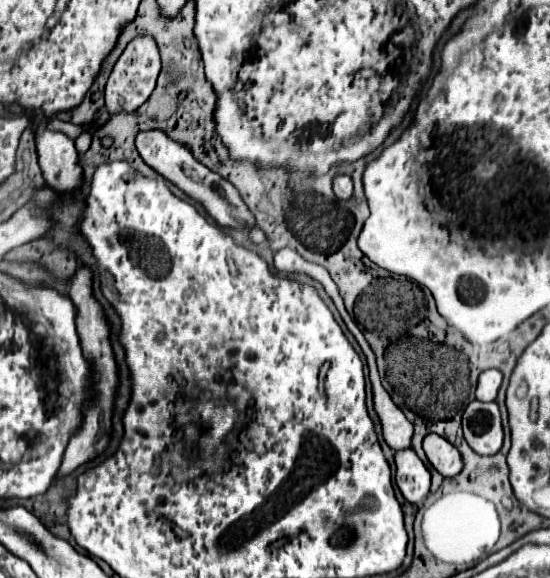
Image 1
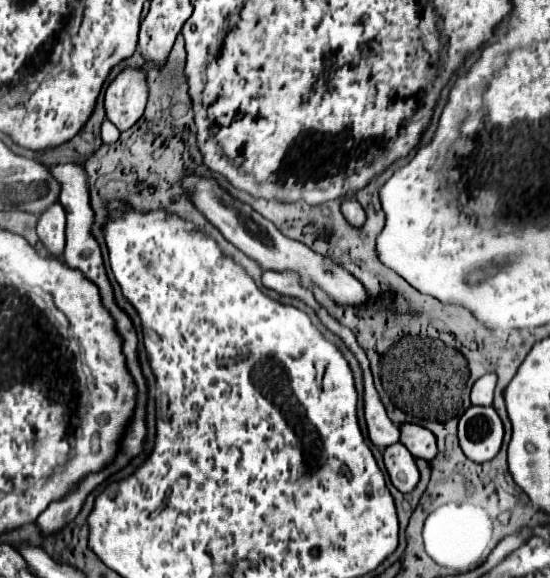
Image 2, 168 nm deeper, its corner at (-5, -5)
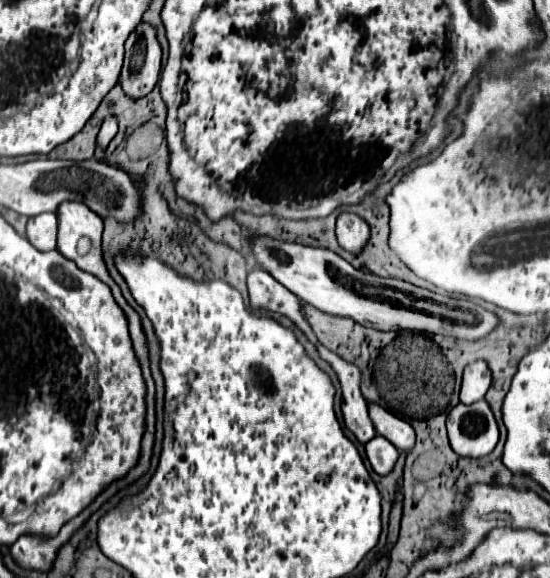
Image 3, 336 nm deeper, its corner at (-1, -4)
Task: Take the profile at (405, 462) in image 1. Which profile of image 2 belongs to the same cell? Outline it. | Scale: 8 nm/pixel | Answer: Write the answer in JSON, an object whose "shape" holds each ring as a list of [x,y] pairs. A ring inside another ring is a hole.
{"shape":[[[395,443],[385,449],[385,467],[389,471],[391,483],[401,493],[415,491],[421,475],[415,465],[415,457],[409,453],[409,449],[403,447],[403,443]]]}

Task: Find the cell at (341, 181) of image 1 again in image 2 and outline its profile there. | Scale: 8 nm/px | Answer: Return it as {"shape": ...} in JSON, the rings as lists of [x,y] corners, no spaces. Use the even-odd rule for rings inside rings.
{"shape":[[[343,199],[341,211],[343,211],[345,219],[347,219],[349,223],[353,223],[353,227],[361,227],[361,225],[365,223],[365,211],[363,211],[363,207],[359,205],[357,199]]]}

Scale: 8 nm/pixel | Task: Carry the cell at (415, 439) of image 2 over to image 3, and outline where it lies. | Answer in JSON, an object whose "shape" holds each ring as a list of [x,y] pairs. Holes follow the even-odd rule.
{"shape":[[[369,402],[367,406],[369,406],[369,418],[373,418],[373,428],[377,430],[379,436],[387,438],[399,450],[407,452],[407,450],[413,448],[415,432],[413,432],[413,428],[405,420],[393,416],[385,408],[377,406],[375,402]]]}

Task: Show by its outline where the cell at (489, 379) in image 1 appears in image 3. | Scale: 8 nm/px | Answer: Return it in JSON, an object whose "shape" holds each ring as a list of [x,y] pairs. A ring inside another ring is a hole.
{"shape":[[[475,360],[463,368],[459,400],[463,404],[473,404],[485,396],[491,386],[491,370],[485,360]]]}

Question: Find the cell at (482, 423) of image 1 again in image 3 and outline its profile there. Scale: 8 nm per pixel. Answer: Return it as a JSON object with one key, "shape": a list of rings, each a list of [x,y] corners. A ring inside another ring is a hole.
{"shape":[[[487,400],[469,406],[457,404],[447,416],[447,434],[459,456],[487,456],[499,440],[499,428]]]}

